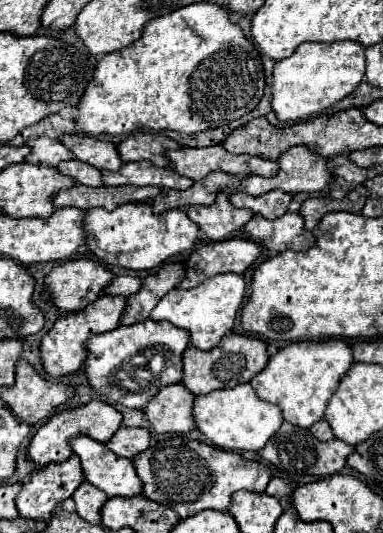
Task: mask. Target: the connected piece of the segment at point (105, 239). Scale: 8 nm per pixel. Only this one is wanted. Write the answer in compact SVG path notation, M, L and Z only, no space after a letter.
M124 204L112 212L104 208L86 210L86 246L90 248L90 240L96 248L90 252L106 262L108 266L120 266L128 270L152 270L166 262L170 256L190 250L198 240L198 226L182 212L168 210L162 214L154 214L150 204Z

